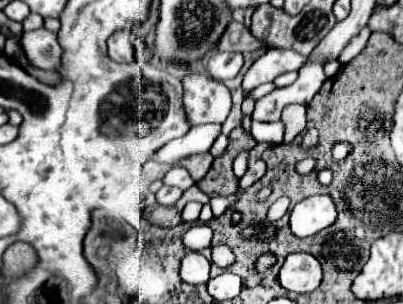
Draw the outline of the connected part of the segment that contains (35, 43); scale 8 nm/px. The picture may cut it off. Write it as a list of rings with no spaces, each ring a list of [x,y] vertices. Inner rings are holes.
[[[37,28],[31,32],[23,32],[21,46],[29,62],[43,70],[57,70],[61,64],[61,46],[57,42],[55,32],[45,28]]]

